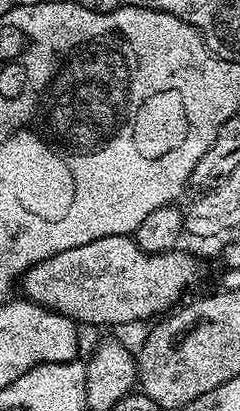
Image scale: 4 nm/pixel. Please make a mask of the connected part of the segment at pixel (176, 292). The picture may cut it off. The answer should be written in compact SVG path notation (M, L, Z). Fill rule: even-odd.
M131 236L100 237L96 241L88 241L88 245L64 249L64 253L56 253L28 268L20 279L21 294L30 302L39 303L41 307L73 319L79 325L95 323L98 327L110 327L113 323L138 323L141 319L150 318L153 320L155 317L165 316L179 302L177 299L198 279L197 261L182 250L150 255L137 247Z

